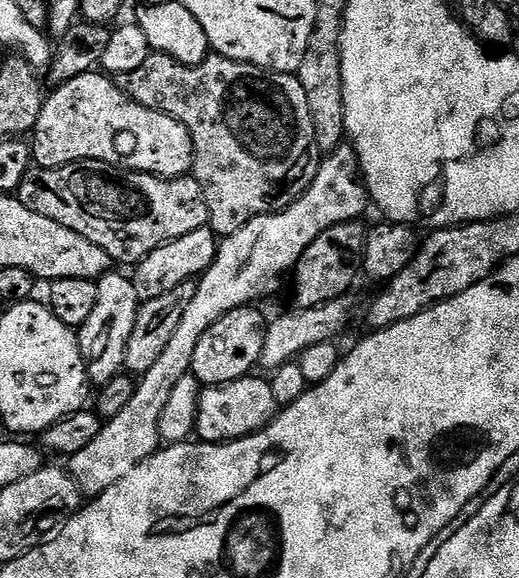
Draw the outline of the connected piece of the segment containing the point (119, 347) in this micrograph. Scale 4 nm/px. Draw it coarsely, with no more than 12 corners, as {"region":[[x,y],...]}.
{"region":[[127,275],[96,281],[78,329],[93,385],[121,375],[142,301]]}

